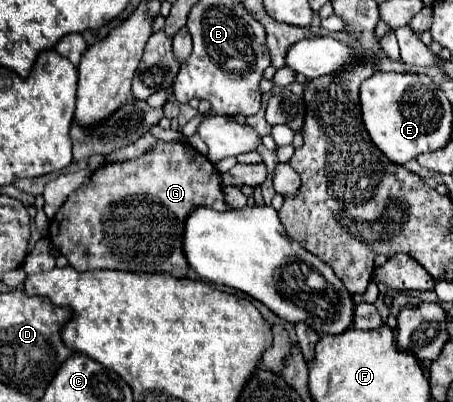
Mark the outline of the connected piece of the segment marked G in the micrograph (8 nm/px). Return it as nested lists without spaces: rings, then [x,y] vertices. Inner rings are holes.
[[[163,143],[143,157],[107,163],[99,167],[91,181],[71,193],[71,197],[61,205],[57,215],[49,225],[51,245],[67,257],[69,265],[77,271],[91,269],[121,269],[121,271],[145,271],[145,273],[169,273],[173,277],[187,275],[187,261],[183,261],[183,251],[179,249],[179,233],[183,233],[183,217],[195,209],[195,205],[211,205],[213,209],[229,209],[221,195],[219,173],[205,155],[197,153],[187,143]]]

